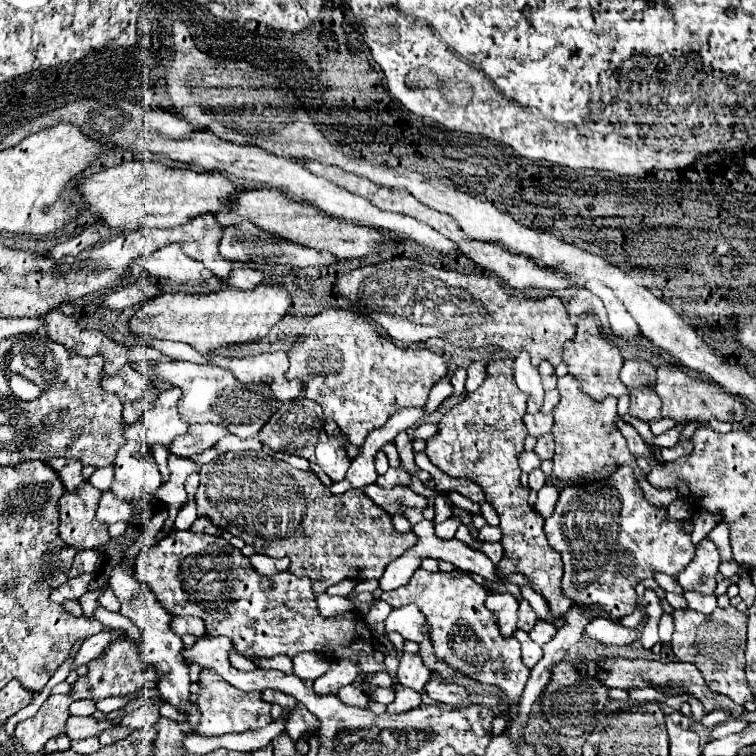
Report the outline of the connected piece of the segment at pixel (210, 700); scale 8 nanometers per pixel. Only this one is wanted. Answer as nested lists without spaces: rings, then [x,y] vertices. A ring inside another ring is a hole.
[[[202,670],[200,672],[200,690],[198,690],[198,712],[200,712],[200,724],[198,734],[200,736],[222,736],[230,732],[246,732],[254,726],[266,726],[272,722],[270,704],[262,700],[260,692],[242,692],[226,684],[216,672]]]

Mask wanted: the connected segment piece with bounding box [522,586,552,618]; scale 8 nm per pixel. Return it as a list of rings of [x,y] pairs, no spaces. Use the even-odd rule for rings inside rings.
[[[526,586],[526,588],[522,590],[522,596],[524,596],[524,600],[528,600],[528,604],[532,606],[532,610],[534,610],[538,616],[542,616],[542,618],[544,618],[544,616],[552,616],[546,600],[544,600],[540,594],[536,594],[530,586]]]

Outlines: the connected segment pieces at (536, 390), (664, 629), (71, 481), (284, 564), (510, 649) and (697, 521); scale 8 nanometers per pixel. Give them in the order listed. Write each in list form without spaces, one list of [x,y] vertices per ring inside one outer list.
[[[522,352],[514,360],[514,380],[522,392],[528,394],[528,412],[536,414],[542,406],[544,398],[544,388],[540,380],[540,372],[536,366],[532,366],[528,352]]]
[[[664,614],[664,616],[660,618],[660,642],[662,642],[662,644],[668,644],[670,638],[672,638],[672,632],[674,632],[672,616],[670,616],[670,614]]]
[[[58,458],[58,460],[48,460],[46,464],[58,472],[58,478],[62,480],[64,490],[68,490],[68,492],[74,492],[84,482],[82,464],[78,460]]]
[[[254,554],[254,556],[250,556],[250,564],[252,564],[252,568],[258,572],[258,574],[262,574],[262,576],[272,576],[272,574],[278,574],[278,572],[284,572],[284,570],[288,570],[288,564],[290,564],[290,560],[288,558],[282,558],[282,560],[276,560],[276,558],[268,558],[268,556],[264,556],[264,554]]]
[[[420,568],[414,572],[410,584],[392,592],[382,592],[376,600],[388,602],[392,608],[416,604],[426,618],[430,642],[434,644],[434,654],[438,654],[440,660],[446,660],[446,664],[450,662],[450,668],[456,668],[468,678],[480,680],[484,684],[496,684],[510,700],[518,702],[530,670],[522,662],[520,642],[514,636],[504,638],[498,632],[498,622],[494,620],[494,614],[490,614],[484,606],[486,596],[488,592],[482,586],[478,586],[468,576],[458,576],[458,570],[450,574],[432,574]]]
[[[702,510],[702,512],[696,512],[696,514],[692,516],[692,522],[694,522],[692,540],[694,540],[694,544],[698,544],[702,538],[706,538],[706,536],[710,534],[710,530],[712,530],[712,528],[716,528],[716,526],[718,526],[720,516],[710,514],[710,512]]]

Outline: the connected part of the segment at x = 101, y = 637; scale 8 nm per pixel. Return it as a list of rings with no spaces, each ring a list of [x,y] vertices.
[[[114,630],[114,632],[102,632],[102,634],[96,634],[96,636],[90,636],[90,640],[84,640],[78,654],[74,656],[74,664],[72,664],[72,670],[78,670],[78,666],[84,666],[88,664],[90,660],[98,658],[102,654],[102,650],[110,644],[110,640],[118,638],[118,634],[122,634],[122,630]]]

